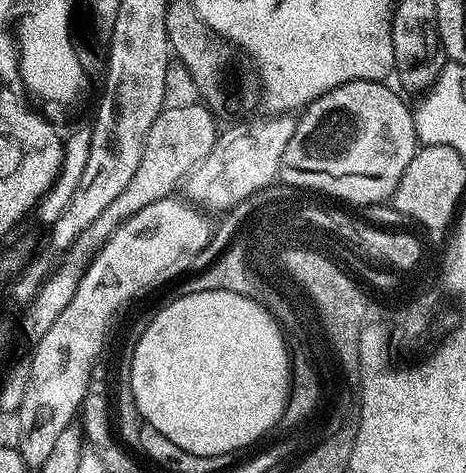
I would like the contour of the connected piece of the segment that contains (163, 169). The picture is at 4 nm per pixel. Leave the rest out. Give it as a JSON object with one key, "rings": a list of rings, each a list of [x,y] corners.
{"rings":[[[170,104],[168,107],[162,108],[144,140],[143,151],[135,174],[131,175],[131,180],[123,189],[122,194],[90,226],[84,229],[82,234],[77,236],[68,250],[60,256],[58,265],[56,262],[56,265],[50,270],[37,294],[29,300],[28,305],[24,306],[22,313],[25,314],[21,317],[21,329],[30,337],[30,342],[35,343],[43,335],[47,335],[47,331],[54,325],[55,319],[59,319],[59,315],[63,315],[63,310],[67,307],[67,303],[71,303],[75,291],[79,291],[79,281],[81,281],[84,271],[112,233],[137,211],[141,211],[147,205],[151,205],[163,197],[170,196],[176,190],[173,188],[176,185],[178,188],[193,168],[203,159],[207,159],[211,147],[217,142],[219,126],[216,125],[218,122],[215,120],[214,114],[210,113],[204,104],[196,104],[173,106]]]}

